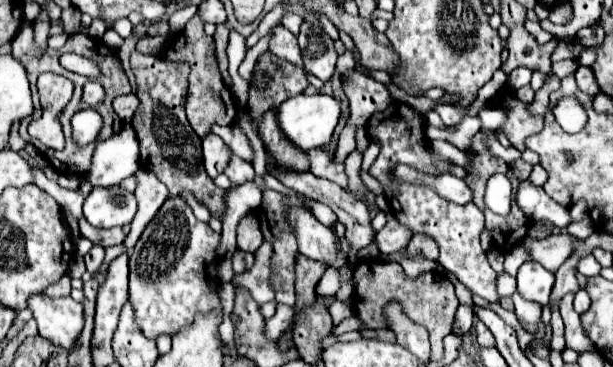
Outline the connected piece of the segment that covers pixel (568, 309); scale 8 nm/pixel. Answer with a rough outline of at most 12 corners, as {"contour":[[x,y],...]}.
{"contour":[[568,293],[560,301],[566,347],[596,351]]}

